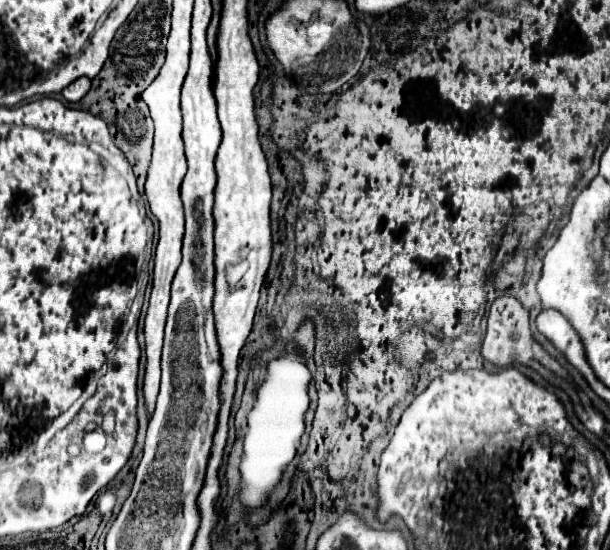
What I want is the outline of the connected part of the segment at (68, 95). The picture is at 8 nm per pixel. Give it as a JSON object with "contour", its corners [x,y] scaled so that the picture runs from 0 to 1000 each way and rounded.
{"contour":[[[128,142],[128,145],[121,145],[115,156],[108,156],[105,164],[102,164],[102,175],[111,182],[111,185],[128,185],[141,167],[148,164],[148,142]]]}

